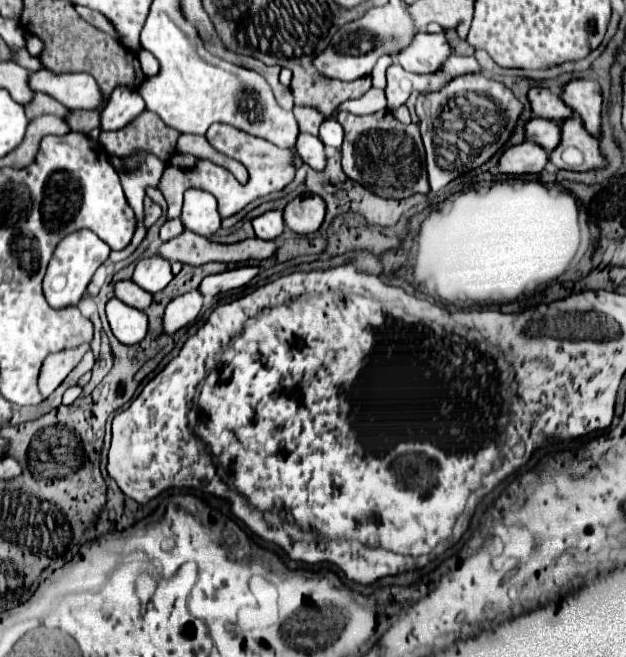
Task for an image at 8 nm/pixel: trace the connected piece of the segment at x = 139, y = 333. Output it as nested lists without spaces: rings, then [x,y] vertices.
[[[111,298],[107,302],[107,320],[121,344],[137,344],[147,334],[147,314],[137,308],[125,306],[119,298]]]

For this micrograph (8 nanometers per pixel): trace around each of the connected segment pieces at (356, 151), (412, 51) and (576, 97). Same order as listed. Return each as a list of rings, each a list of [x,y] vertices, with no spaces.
[[[405,106],[397,108],[393,114],[389,110],[381,110],[369,116],[355,116],[351,112],[341,110],[337,114],[337,122],[345,130],[345,142],[341,146],[343,172],[351,180],[359,182],[361,186],[365,186],[367,190],[381,198],[403,200],[413,194],[429,192],[429,182],[425,174],[425,150],[419,126],[411,124],[411,116]]]
[[[419,34],[409,50],[397,54],[395,62],[413,74],[435,74],[451,54],[445,34]]]
[[[571,80],[565,86],[561,98],[573,108],[577,116],[583,118],[589,134],[601,138],[601,86],[593,80]]]

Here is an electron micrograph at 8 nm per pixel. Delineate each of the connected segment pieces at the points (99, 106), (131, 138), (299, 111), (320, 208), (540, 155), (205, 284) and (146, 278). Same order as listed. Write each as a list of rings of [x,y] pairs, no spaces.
[[[39,70],[33,72],[29,80],[37,92],[53,96],[69,110],[103,110],[107,106],[107,98],[95,78],[85,72],[55,74],[49,70]]]
[[[139,114],[137,120],[121,130],[101,132],[99,142],[109,154],[119,158],[147,152],[167,164],[175,154],[175,130],[165,126],[157,114]]]
[[[295,106],[295,108],[293,108],[293,114],[295,114],[295,120],[297,120],[301,132],[311,134],[311,136],[317,136],[317,134],[319,134],[319,126],[321,126],[321,122],[323,122],[323,116],[321,116],[317,110]]]
[[[315,194],[299,196],[291,200],[283,210],[285,226],[295,234],[317,232],[323,218],[325,218],[325,202]]]
[[[527,140],[519,146],[511,146],[499,160],[499,170],[503,174],[539,174],[549,162],[549,152]]]
[[[243,266],[243,268],[227,270],[227,272],[221,272],[221,274],[213,274],[213,276],[207,276],[201,282],[199,292],[205,294],[205,296],[215,296],[219,292],[235,290],[235,288],[249,284],[257,274],[259,274],[257,266]]]
[[[143,258],[133,274],[133,282],[151,294],[161,292],[171,278],[171,262],[165,262],[165,258]]]

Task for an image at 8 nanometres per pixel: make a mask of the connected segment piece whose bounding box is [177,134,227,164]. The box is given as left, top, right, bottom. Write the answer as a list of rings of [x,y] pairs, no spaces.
[[[183,134],[177,142],[177,152],[181,154],[191,154],[195,158],[203,158],[203,160],[211,160],[213,164],[219,164],[219,162],[227,162],[227,156],[217,152],[205,136],[189,136],[189,134]]]

